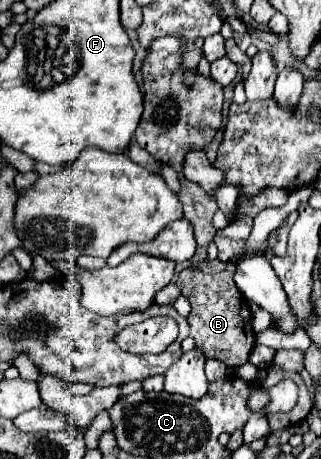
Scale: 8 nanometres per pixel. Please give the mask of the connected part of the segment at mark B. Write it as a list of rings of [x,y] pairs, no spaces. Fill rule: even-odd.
[[[222,260],[202,262],[202,264],[192,264],[184,268],[176,280],[176,286],[178,288],[182,286],[180,288],[182,296],[186,296],[192,304],[188,324],[190,324],[190,336],[194,338],[196,348],[202,350],[206,358],[216,358],[230,368],[238,368],[248,362],[248,356],[256,340],[252,330],[252,316],[242,316],[242,312],[246,310],[246,302],[242,294],[238,292],[232,276],[234,276],[232,262],[222,262]],[[224,296],[226,296],[226,302],[224,302]],[[228,346],[232,346],[230,360],[228,356],[224,356],[224,352],[228,352]]]

